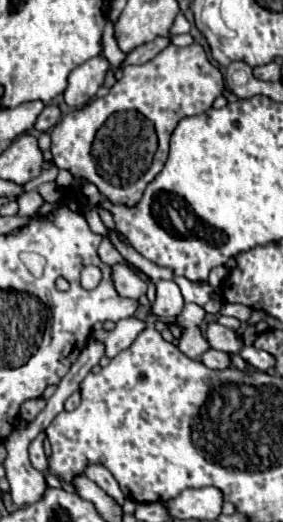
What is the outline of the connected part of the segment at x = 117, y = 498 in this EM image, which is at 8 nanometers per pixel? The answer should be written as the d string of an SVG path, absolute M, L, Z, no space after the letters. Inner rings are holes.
M91 465L91 467L87 467L85 475L87 475L87 479L91 479L95 485L99 485L99 487L115 501L115 505L123 505L125 495L123 495L123 491L119 489L119 483L115 481L115 477L113 477L103 465Z

